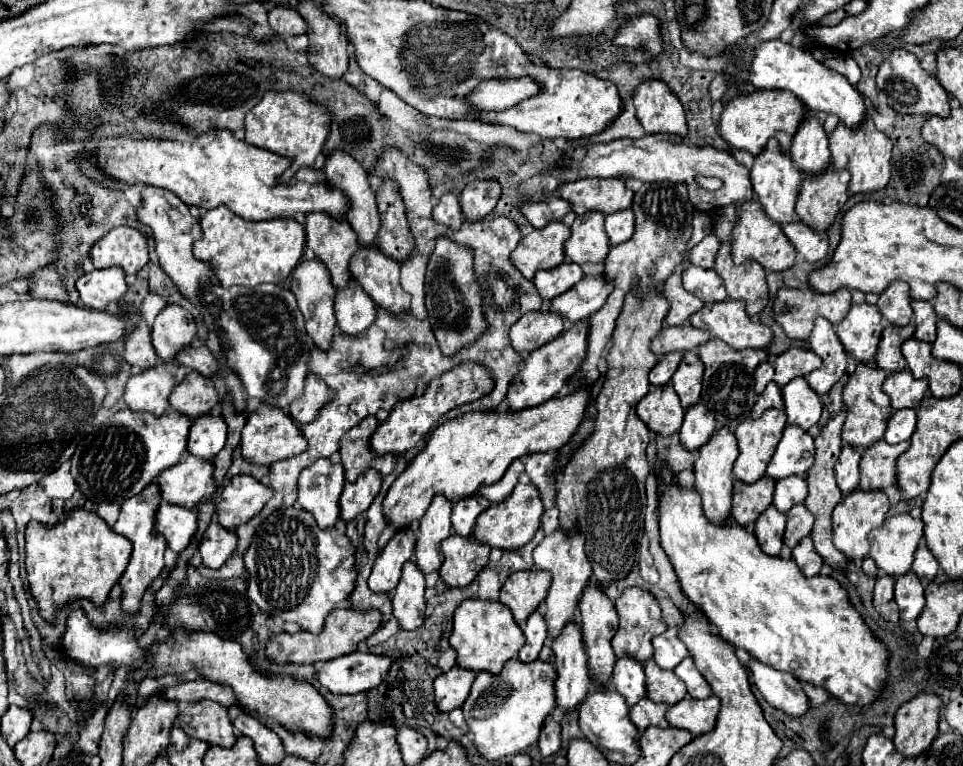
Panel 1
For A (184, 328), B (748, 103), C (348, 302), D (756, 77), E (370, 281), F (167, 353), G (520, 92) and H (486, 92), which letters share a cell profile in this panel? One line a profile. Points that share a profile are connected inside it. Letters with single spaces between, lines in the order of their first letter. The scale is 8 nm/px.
A F
B
C
D
E
G H

